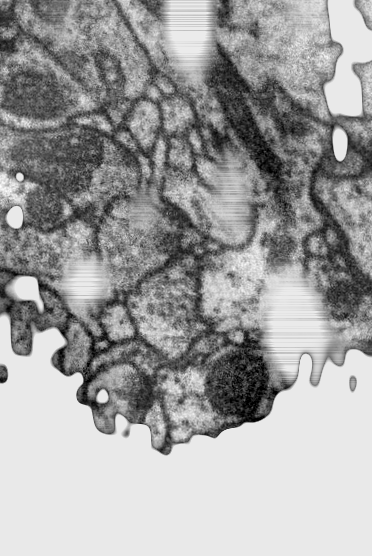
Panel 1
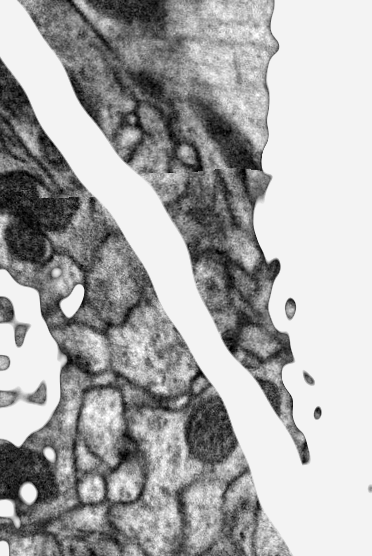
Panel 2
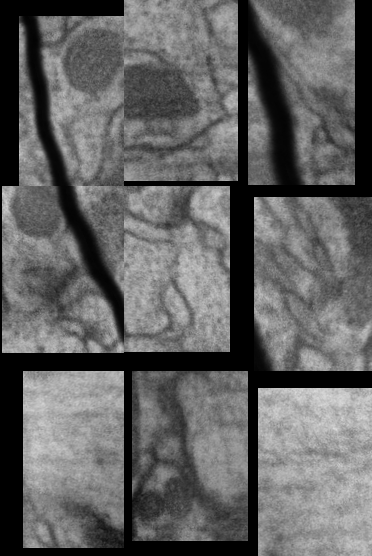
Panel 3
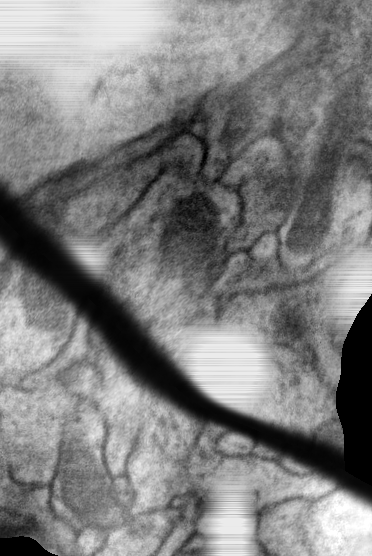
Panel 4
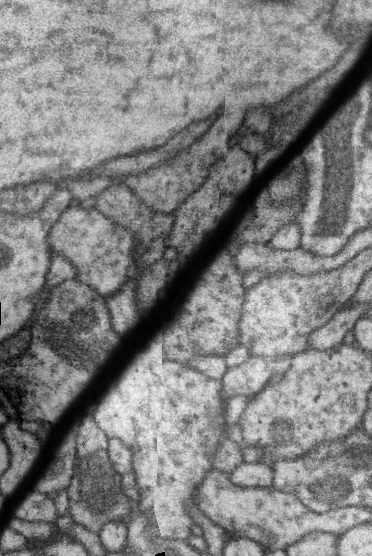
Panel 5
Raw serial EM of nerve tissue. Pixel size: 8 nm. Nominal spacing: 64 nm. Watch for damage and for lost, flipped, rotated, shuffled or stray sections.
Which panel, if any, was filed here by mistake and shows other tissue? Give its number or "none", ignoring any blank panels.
none

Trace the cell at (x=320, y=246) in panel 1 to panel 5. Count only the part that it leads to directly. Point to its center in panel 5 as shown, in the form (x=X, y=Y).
(x=60, y=269)

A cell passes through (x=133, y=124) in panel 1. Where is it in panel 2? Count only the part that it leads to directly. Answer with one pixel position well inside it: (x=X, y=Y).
(x=128, y=137)

